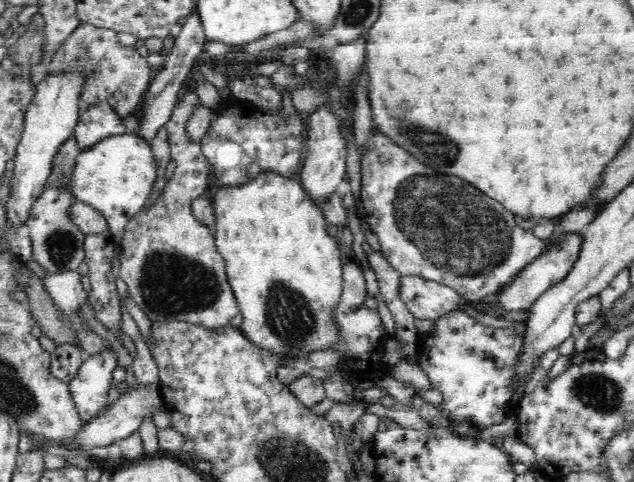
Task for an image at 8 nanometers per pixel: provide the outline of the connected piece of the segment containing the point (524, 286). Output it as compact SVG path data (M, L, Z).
M568 234L564 238L556 238L558 246L550 248L546 254L538 256L538 260L534 260L532 264L528 264L518 276L514 276L514 280L510 284L506 284L500 292L498 292L498 304L508 310L508 312L518 312L518 310L530 310L532 304L550 288L554 288L556 284L560 284L570 270L574 268L574 264L580 258L580 250L582 250L582 236L580 234Z

